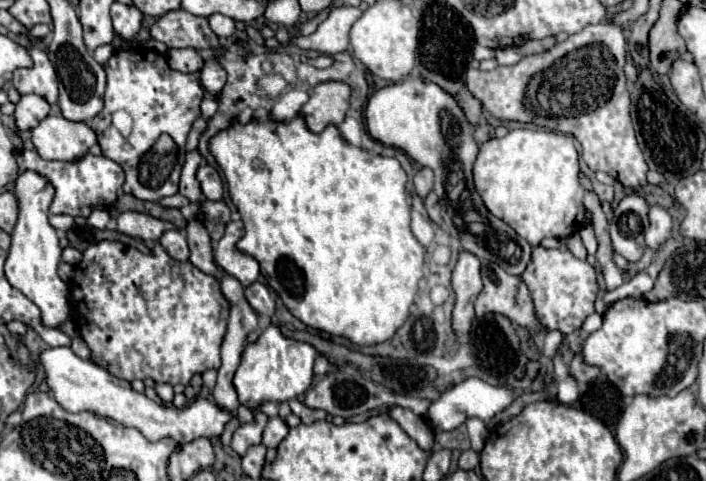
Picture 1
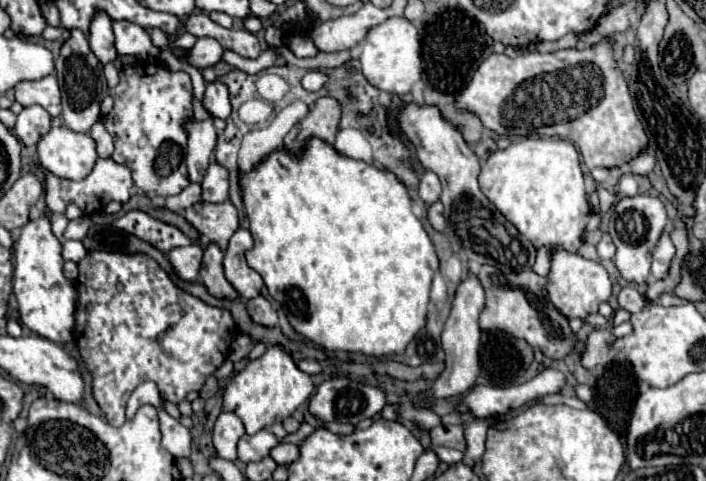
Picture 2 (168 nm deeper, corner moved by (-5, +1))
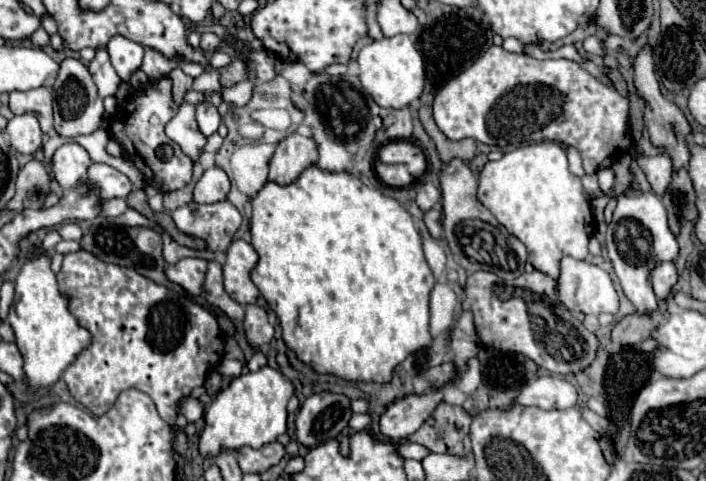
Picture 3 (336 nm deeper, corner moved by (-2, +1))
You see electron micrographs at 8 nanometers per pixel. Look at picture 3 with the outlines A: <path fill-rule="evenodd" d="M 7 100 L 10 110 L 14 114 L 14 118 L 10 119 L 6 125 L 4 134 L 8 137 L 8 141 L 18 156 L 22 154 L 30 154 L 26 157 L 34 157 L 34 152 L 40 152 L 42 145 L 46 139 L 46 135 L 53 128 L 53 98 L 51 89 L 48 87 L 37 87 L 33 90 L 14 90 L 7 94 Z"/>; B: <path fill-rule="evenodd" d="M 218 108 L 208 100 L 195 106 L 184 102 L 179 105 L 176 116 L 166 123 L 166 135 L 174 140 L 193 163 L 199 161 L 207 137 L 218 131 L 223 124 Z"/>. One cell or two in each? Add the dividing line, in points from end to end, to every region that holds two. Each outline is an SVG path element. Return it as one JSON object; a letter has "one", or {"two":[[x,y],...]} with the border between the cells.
{"A":{"two":[[14,115],[26,112],[33,113],[37,117],[41,132],[45,136]]},"B":{"two":[[195,106],[195,121],[199,129],[207,136]]}}

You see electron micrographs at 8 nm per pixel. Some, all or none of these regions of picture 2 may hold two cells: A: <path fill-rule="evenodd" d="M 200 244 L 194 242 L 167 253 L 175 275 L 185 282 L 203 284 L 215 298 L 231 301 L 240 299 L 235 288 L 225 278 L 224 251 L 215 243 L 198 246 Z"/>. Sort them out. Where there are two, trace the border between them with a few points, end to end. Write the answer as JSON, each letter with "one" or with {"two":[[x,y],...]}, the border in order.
{"A":{"two":[[204,246],[197,276],[198,282]]}}

